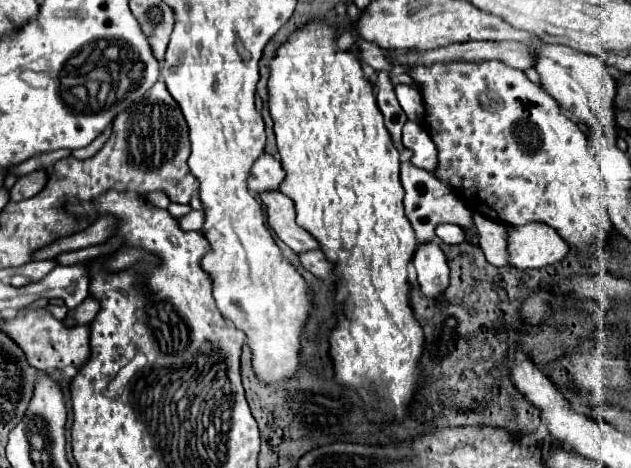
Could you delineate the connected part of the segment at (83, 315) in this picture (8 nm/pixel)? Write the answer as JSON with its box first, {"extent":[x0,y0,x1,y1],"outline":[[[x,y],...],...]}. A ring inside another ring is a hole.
{"extent":[67,298,99,324],"outline":[[[87,298],[83,304],[79,304],[75,310],[67,312],[67,320],[73,320],[75,324],[89,324],[99,310],[99,304],[93,298]]]}

